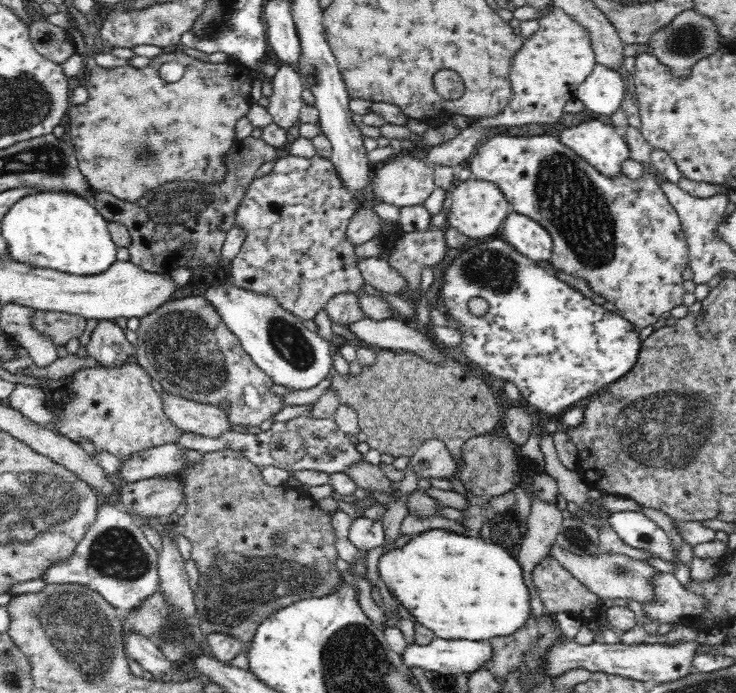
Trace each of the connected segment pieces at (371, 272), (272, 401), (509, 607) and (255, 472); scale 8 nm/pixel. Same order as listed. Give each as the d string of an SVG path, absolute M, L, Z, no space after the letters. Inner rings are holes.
M378 257L357 259L357 267L365 282L382 292L404 294L404 291L407 291L407 282L386 259Z
M190 296L170 300L154 312L140 317L136 331L136 363L154 380L158 380L167 392L200 404L226 405L228 421L255 430L261 422L270 419L284 407L280 402L283 396L270 393L270 387L275 385L271 378L256 366L251 356L242 348L238 337L234 336L222 317L211 307L212 303L206 297Z
M429 529L414 535L402 547L394 547L378 562L380 578L396 600L413 614L415 622L444 640L490 640L506 636L524 626L530 612L530 594L518 560L503 547L482 537L471 537L444 529Z
M230 448L203 455L203 460L197 464L188 462L180 476L185 487L187 506L186 514L179 517L175 524L176 531L190 541L191 559L200 573L199 587L194 594L198 634L224 633L246 642L256 634L260 622L264 622L276 610L302 599L320 598L344 585L345 580L336 569L336 537L330 523L331 516L318 508L317 502L305 492L300 494L296 488L290 488L290 494L288 484L265 484L260 468ZM282 586L286 588L286 598L274 596L274 592L280 592Z

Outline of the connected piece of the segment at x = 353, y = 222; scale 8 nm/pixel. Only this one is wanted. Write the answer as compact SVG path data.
M360 206L350 219L346 235L354 246L378 238L381 232L379 214L373 206Z

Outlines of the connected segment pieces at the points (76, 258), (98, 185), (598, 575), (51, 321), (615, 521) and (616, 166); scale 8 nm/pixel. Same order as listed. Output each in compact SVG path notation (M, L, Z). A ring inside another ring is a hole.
M35 192L20 198L1 220L2 237L6 239L7 256L14 262L27 264L30 268L48 268L77 276L92 276L108 270L117 261L116 249L119 247L109 234L108 222L84 197L71 192Z
M183 51L176 53L162 53L160 56L150 59L150 64L144 68L131 67L128 64L126 66L120 66L118 68L102 68L95 67L90 74L90 78L87 81L88 93L90 97L85 104L79 106L71 105L69 112L65 119L65 126L67 127L66 138L72 145L76 158L78 159L78 168L81 173L86 177L86 180L91 184L91 188L98 192L109 192L116 198L121 198L126 202L136 202L138 198L142 198L146 192L155 190L158 186L166 184L166 182L174 182L174 180L181 180L182 184L189 182L199 182L199 184L214 184L214 182L222 182L224 176L226 176L226 165L224 165L224 156L230 151L230 148L234 146L236 141L236 124L242 117L246 117L248 110L250 110L251 103L251 90L254 82L254 73L246 67L244 64L236 61L226 61L223 63L208 63L195 57L189 56ZM164 62L179 62L184 66L185 72L183 77L178 82L165 82L160 77L160 66Z
M557 542L552 544L550 556L564 568L566 568L580 583L590 592L597 594L599 598L626 598L634 599L638 603L649 603L655 599L651 587L654 576L660 576L660 572L650 567L644 560L638 561L625 554L599 554L598 556L576 556Z
M34 309L30 323L42 335L48 335L52 339L52 345L58 348L60 345L66 345L71 338L80 338L86 321L87 319L80 315Z
M614 512L608 514L607 520L626 544L647 550L662 561L674 560L675 550L666 532L642 512Z
M591 119L590 122L582 122L578 126L566 128L558 140L591 164L600 174L608 178L624 175L622 162L630 158L630 149L622 132L614 126L606 125L598 119Z

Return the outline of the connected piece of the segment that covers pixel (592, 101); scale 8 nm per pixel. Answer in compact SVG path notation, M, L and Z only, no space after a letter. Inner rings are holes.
M596 62L589 78L578 88L576 99L594 114L612 116L620 108L626 92L626 81L622 73L614 72Z

